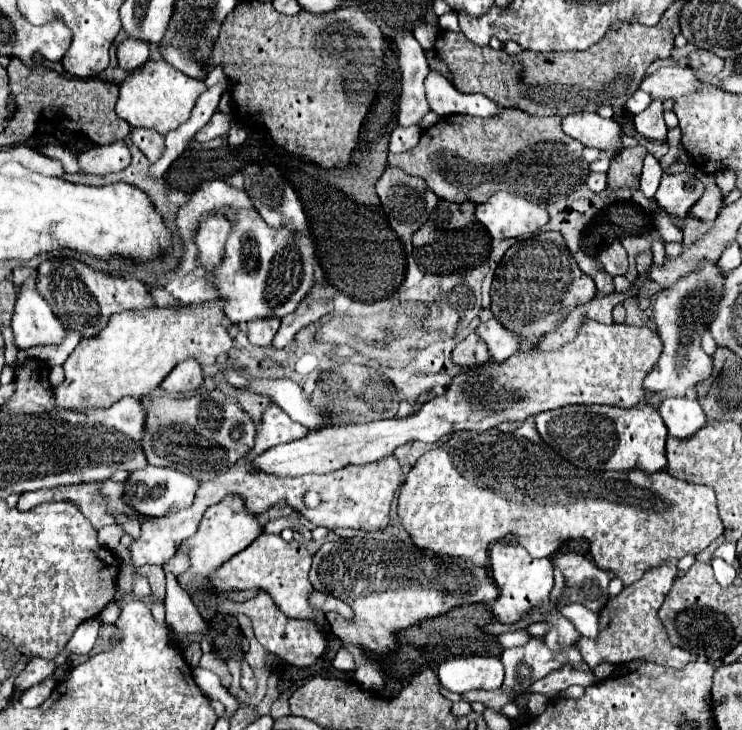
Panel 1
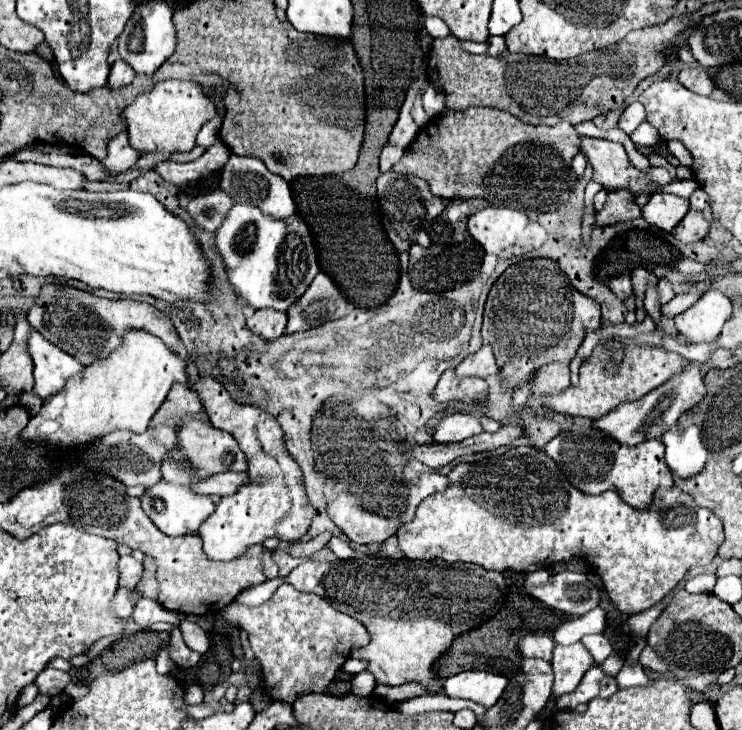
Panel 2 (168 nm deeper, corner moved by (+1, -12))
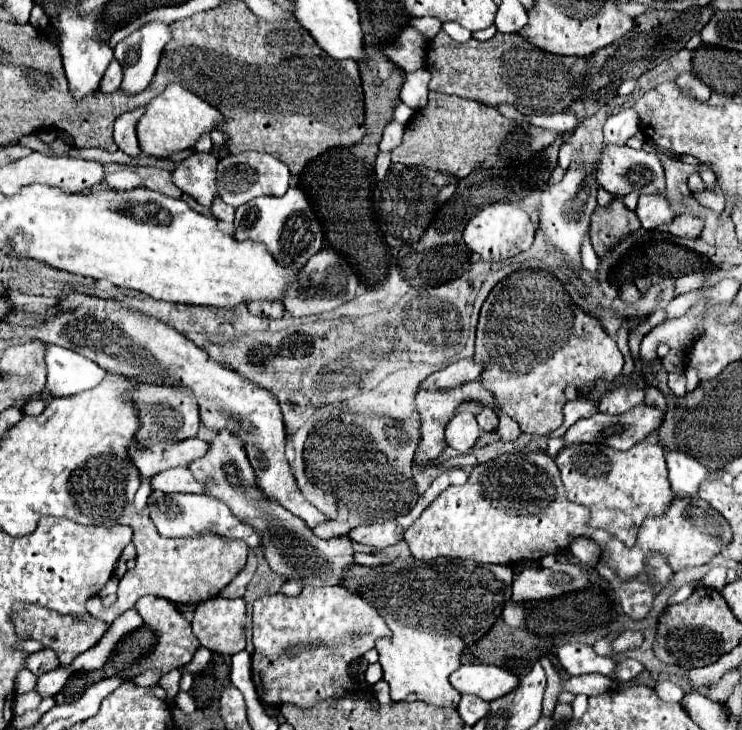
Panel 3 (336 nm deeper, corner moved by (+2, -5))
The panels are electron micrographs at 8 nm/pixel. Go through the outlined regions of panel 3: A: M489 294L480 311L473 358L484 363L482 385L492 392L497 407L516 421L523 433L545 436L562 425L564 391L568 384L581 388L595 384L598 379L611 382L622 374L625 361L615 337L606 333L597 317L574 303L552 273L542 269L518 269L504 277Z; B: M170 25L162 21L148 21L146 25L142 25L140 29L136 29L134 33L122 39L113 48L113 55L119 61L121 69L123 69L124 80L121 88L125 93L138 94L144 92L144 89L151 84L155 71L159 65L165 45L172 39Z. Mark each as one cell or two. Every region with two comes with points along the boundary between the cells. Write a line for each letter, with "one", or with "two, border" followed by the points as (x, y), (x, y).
A: one
B: one

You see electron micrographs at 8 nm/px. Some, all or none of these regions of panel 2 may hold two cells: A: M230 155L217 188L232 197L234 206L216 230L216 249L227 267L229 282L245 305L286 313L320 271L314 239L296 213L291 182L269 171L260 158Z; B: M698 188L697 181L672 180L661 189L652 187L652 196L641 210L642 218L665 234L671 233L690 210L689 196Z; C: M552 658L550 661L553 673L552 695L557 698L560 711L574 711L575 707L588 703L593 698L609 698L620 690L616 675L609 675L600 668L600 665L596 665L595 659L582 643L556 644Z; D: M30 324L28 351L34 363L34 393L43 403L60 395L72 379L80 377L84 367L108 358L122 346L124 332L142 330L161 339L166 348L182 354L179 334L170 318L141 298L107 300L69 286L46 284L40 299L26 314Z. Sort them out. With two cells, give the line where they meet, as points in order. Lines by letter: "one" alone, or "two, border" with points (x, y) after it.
A: two, border (234, 203), (255, 204), (264, 212), (278, 218), (295, 213)
B: two, border (652, 193), (659, 190), (672, 192), (688, 198)
C: two, border (595, 665), (592, 665), (582, 675), (575, 689), (557, 698)
D: two, border (31, 328), (51, 343), (72, 355), (83, 367)

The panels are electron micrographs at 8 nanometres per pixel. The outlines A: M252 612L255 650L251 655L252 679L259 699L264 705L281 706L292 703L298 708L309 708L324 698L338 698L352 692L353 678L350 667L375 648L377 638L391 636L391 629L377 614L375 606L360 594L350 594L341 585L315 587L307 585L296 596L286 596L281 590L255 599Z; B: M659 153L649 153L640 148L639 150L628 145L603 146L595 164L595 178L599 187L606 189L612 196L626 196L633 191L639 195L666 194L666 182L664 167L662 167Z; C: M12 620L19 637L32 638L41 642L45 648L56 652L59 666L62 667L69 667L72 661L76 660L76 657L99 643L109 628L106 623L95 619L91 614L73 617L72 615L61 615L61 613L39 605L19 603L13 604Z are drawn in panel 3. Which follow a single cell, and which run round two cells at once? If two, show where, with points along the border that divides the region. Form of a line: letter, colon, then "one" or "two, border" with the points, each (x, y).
A: one
B: one
C: one

